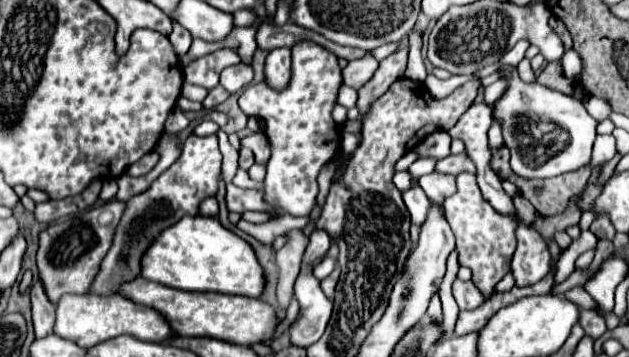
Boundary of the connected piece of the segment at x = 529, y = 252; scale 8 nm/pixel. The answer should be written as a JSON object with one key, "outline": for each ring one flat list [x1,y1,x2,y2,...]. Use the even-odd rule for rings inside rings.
{"outline":[[517,219,517,251,513,255,511,273,519,287,533,285,549,273,551,253,545,239,535,227]]}

